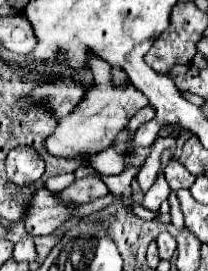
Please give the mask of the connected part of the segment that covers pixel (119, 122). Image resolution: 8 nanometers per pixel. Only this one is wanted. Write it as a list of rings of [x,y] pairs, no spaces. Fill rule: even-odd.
[[[94,55],[90,59],[92,59],[90,69],[94,75],[94,85],[86,91],[80,105],[76,105],[76,109],[68,117],[58,119],[56,129],[44,141],[44,147],[54,157],[84,157],[84,161],[88,161],[92,155],[106,151],[116,141],[116,135],[134,117],[134,113],[148,105],[144,93],[140,93],[130,81],[124,87],[112,83],[110,65],[106,65],[102,59],[98,61]]]

